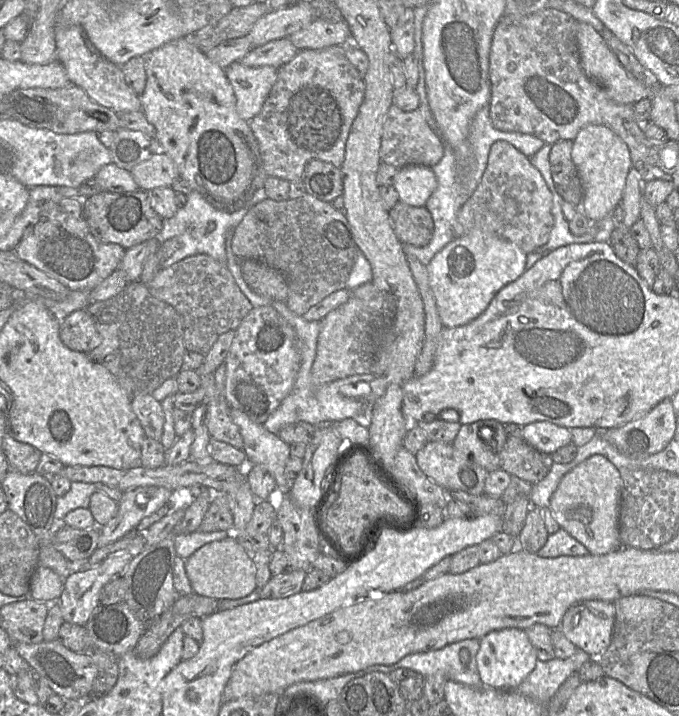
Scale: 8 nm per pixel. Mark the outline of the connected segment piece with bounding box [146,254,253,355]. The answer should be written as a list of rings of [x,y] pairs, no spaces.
[[[207,254],[188,256],[168,268],[161,269],[146,284],[150,293],[173,306],[183,318],[184,345],[187,350],[206,355],[218,337],[229,331],[236,330],[253,306],[236,284],[227,265],[221,264]]]

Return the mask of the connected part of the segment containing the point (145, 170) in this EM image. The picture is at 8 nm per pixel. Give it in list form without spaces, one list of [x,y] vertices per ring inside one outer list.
[[[160,150],[134,166],[130,171],[139,189],[151,191],[159,187],[170,187],[173,181],[181,178],[170,156]]]

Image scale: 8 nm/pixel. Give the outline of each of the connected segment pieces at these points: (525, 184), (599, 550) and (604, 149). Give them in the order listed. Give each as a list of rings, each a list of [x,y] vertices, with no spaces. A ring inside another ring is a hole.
[[[505,141],[495,142],[475,191],[458,212],[455,237],[479,229],[492,232],[530,254],[548,242],[554,224],[552,202],[551,190],[529,158]]]
[[[595,454],[561,479],[550,498],[550,509],[560,527],[582,543],[592,555],[604,555],[620,547],[619,514],[623,481],[619,470],[607,458]]]
[[[588,125],[573,140],[572,160],[583,189],[583,214],[592,222],[598,222],[612,212],[622,199],[627,175],[632,168],[629,148],[607,126]]]

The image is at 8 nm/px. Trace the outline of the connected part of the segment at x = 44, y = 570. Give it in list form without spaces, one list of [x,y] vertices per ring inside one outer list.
[[[39,564],[30,579],[29,596],[40,602],[57,602],[63,587],[64,579],[62,577],[52,569]]]

